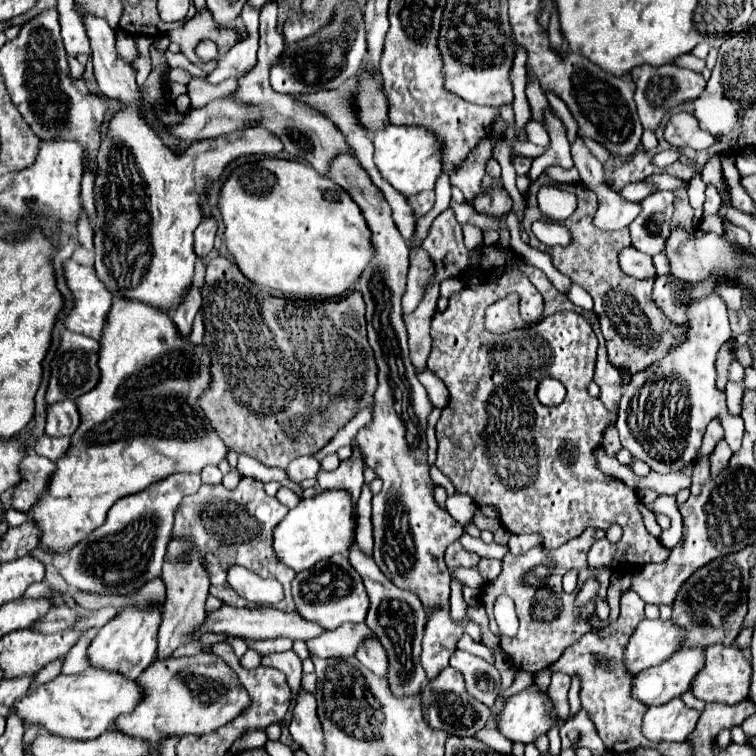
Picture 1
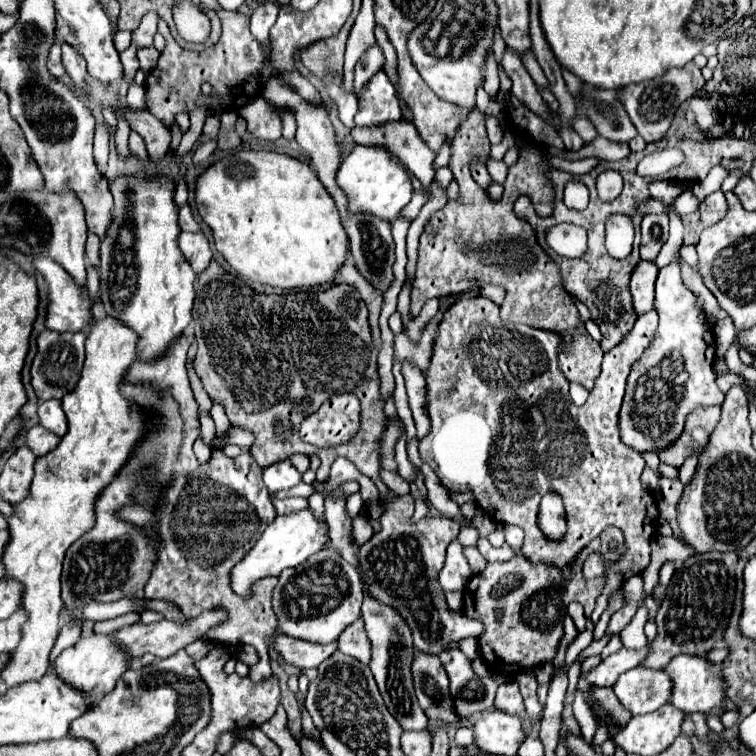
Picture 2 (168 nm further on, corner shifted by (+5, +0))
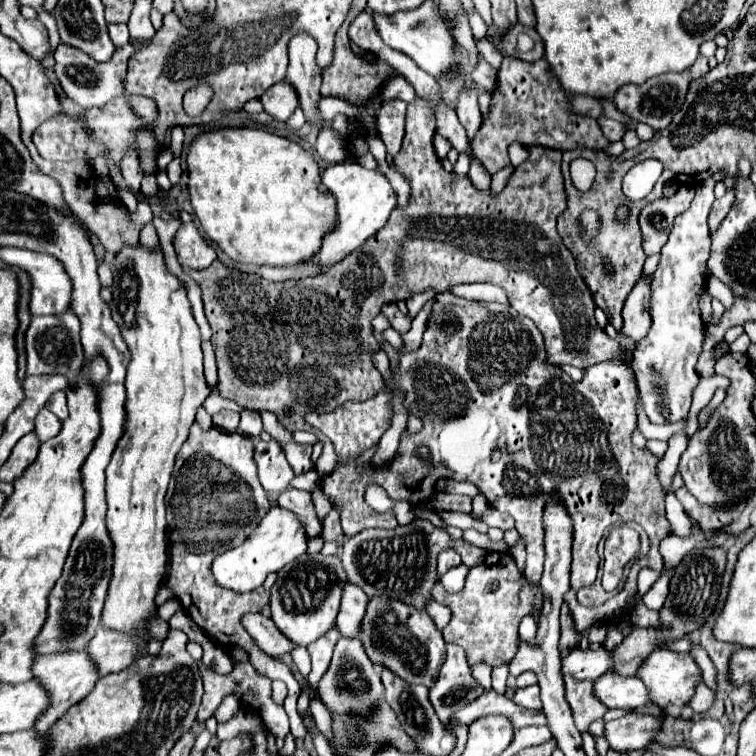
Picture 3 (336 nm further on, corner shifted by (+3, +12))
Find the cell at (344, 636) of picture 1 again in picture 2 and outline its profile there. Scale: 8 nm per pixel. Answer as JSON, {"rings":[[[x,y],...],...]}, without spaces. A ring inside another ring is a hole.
{"rings":[[[283,634],[273,638],[273,648],[285,658],[285,662],[295,668],[317,668],[323,660],[327,660],[337,650],[337,640],[331,644],[311,644],[305,640],[295,640]]]}

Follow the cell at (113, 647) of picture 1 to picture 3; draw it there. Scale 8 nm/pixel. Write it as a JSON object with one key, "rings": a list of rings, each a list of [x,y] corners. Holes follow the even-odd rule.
{"rings":[[[61,652],[61,654],[49,654],[49,656],[37,656],[33,660],[33,678],[49,692],[49,708],[37,718],[37,724],[33,724],[35,736],[45,734],[73,704],[83,700],[97,682],[97,672],[93,668],[93,662],[89,660],[87,652]]]}

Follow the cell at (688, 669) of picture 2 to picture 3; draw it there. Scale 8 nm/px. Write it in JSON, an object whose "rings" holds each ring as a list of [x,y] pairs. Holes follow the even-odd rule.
{"rings":[[[657,650],[651,652],[643,662],[641,668],[635,672],[635,676],[645,682],[645,686],[649,688],[649,702],[659,706],[659,708],[667,708],[667,706],[685,706],[689,704],[693,692],[695,692],[695,684],[701,678],[701,672],[695,664],[695,660],[689,654],[677,654],[677,652],[669,652],[669,650]]]}

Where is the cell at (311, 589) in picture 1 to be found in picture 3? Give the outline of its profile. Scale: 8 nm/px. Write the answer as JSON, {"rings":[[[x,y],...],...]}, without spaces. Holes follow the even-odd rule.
{"rings":[[[301,554],[297,560],[289,562],[279,574],[277,582],[271,590],[271,618],[281,630],[297,646],[309,646],[317,638],[321,638],[335,622],[341,590],[347,582],[343,564],[339,556],[323,556],[319,554]]]}

